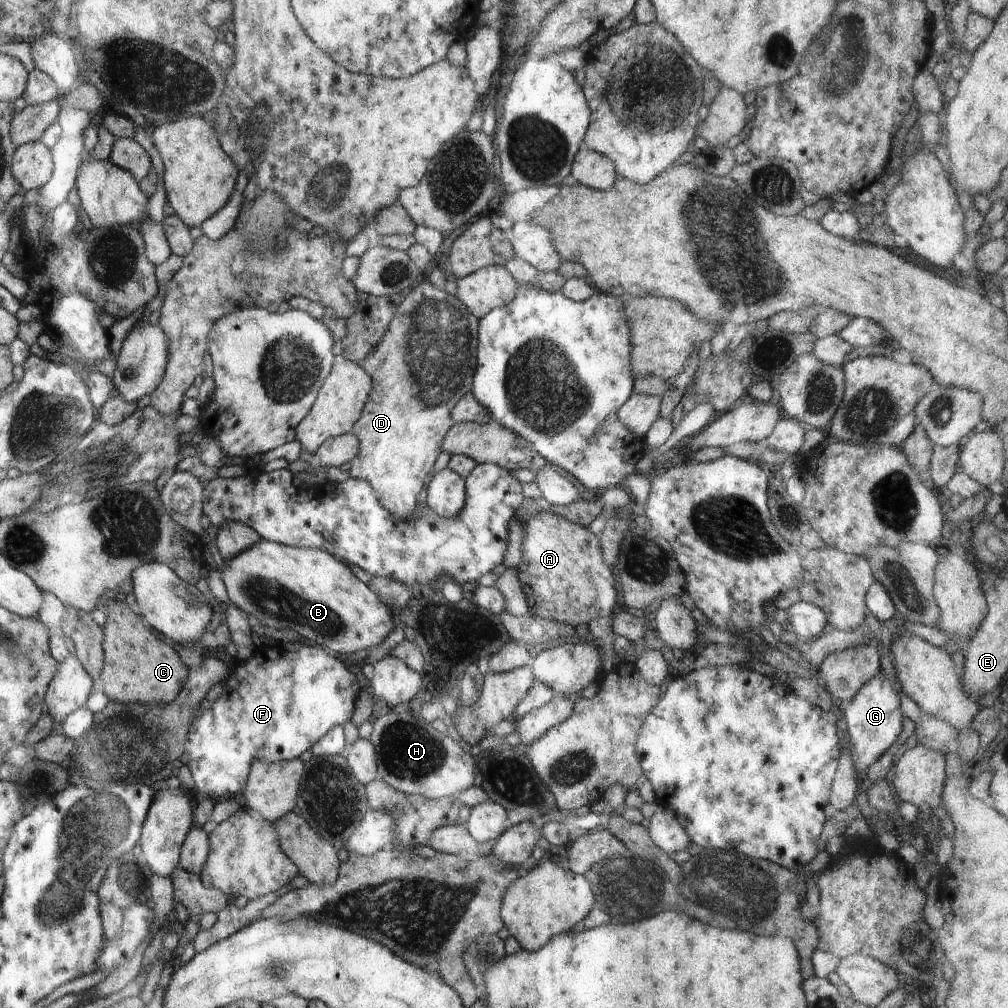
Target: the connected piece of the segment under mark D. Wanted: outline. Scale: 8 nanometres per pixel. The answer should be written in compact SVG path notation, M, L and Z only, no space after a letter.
M424 274L414 288L403 295L403 300L400 306L398 306L396 314L394 314L392 320L388 322L384 339L376 346L376 349L372 350L363 360L361 368L372 380L372 391L369 393L366 404L364 404L360 419L352 428L352 433L359 441L359 451L356 456L354 456L354 460L350 462L350 477L364 480L370 484L382 508L392 514L392 520L410 522L412 516L414 516L419 494L424 488L424 480L426 480L428 474L432 472L434 463L442 451L442 440L444 440L446 432L455 424L450 416L452 408L456 407L460 396L463 396L472 389L472 378L474 378L477 368L478 336L479 320L470 314L468 308L465 308L464 304L461 304L456 296L451 296L445 290L440 290L440 288L433 286L428 281L427 275Z

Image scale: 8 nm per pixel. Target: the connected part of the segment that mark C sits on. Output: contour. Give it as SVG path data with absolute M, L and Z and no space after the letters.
M107 599L105 612L108 620L104 626L104 651L109 669L106 670L104 692L108 699L124 704L141 700L172 702L187 684L188 676L192 676L188 660L184 660L144 616L132 612L126 602Z

